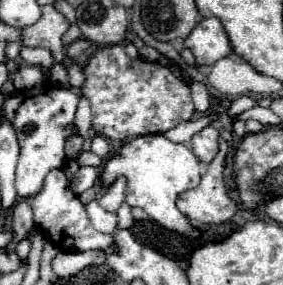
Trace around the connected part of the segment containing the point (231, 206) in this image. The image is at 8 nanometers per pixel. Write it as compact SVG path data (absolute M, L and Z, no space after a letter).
M219 139L219 151L215 159L207 165L199 185L177 197L177 209L191 221L205 225L217 225L231 219L237 211L235 201L229 199L223 183L223 165L229 143Z

